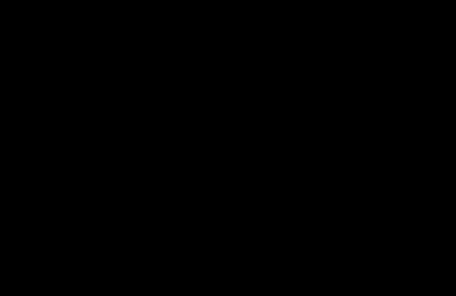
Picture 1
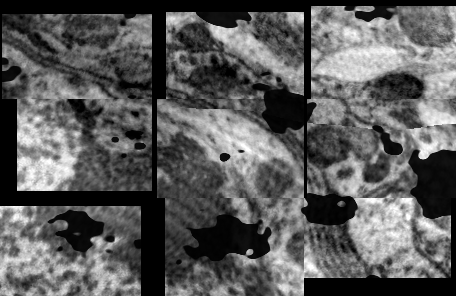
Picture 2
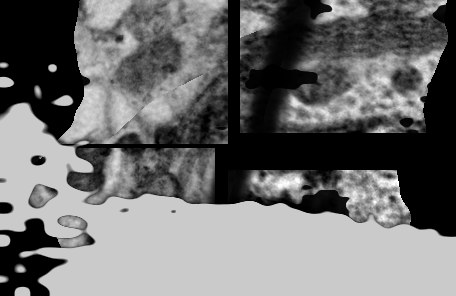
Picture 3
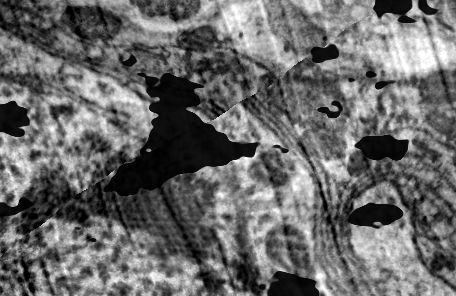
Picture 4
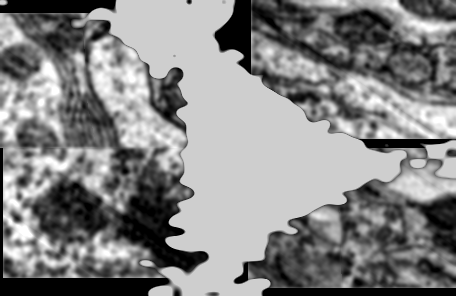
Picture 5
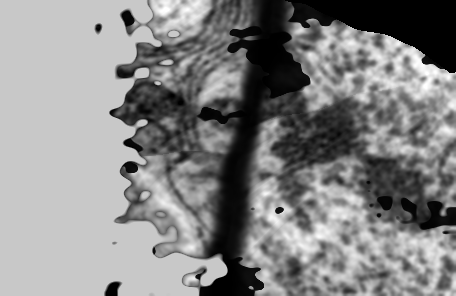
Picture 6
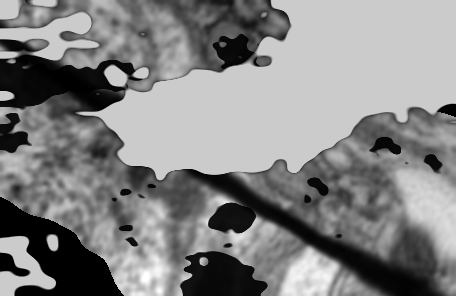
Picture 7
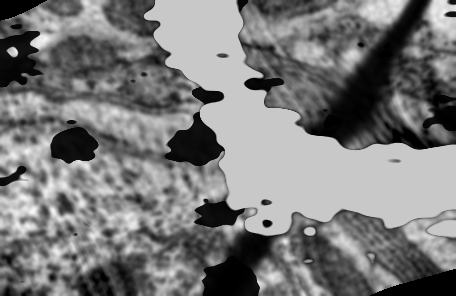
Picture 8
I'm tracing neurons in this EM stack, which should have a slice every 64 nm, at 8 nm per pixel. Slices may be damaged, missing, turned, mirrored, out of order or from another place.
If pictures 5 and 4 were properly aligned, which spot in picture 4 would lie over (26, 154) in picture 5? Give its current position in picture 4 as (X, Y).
(17, 156)

